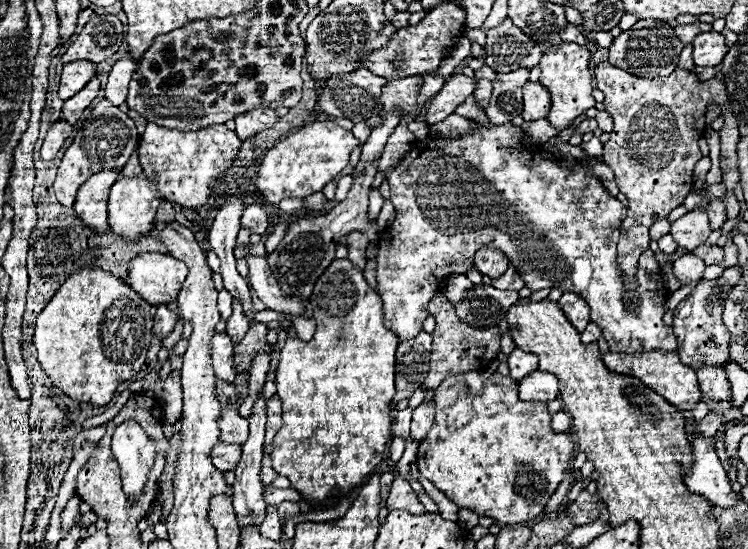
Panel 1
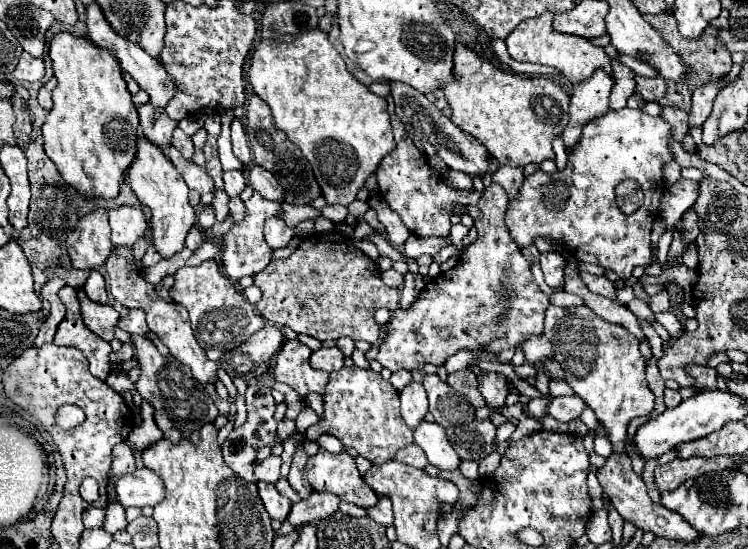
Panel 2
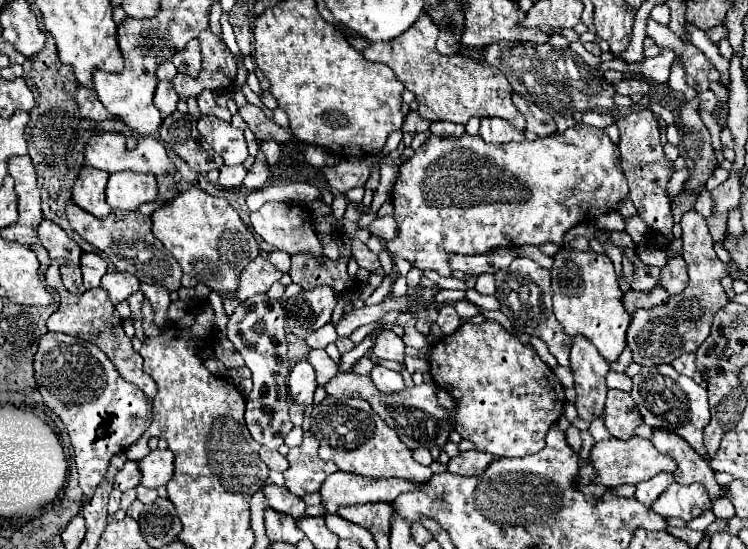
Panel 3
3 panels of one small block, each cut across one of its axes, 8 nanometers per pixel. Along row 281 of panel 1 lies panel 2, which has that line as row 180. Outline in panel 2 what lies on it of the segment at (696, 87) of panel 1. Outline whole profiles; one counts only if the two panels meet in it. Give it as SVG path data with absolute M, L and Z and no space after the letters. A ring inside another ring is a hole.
M624 180L616 186L616 202L624 214L632 214L642 206L644 194L636 180Z

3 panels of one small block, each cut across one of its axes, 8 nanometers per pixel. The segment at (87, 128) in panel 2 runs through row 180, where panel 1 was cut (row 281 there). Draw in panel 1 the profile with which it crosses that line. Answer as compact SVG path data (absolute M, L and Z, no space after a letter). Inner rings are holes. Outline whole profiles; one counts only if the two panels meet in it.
M86 268L72 274L48 302L48 306L36 316L34 322L34 346L38 350L38 362L50 382L76 402L92 406L104 406L116 394L116 388L134 378L146 362L146 352L152 338L152 306L140 298L130 286L110 272L98 268Z

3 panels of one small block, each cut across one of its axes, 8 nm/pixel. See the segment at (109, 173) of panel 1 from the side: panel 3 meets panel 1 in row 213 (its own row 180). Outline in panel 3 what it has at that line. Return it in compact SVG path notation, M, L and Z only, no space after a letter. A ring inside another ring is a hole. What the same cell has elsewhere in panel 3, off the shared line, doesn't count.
M82 166L74 188L72 188L72 200L84 208L86 212L94 216L106 216L112 208L106 202L106 182L108 182L108 172L96 170L92 166Z

